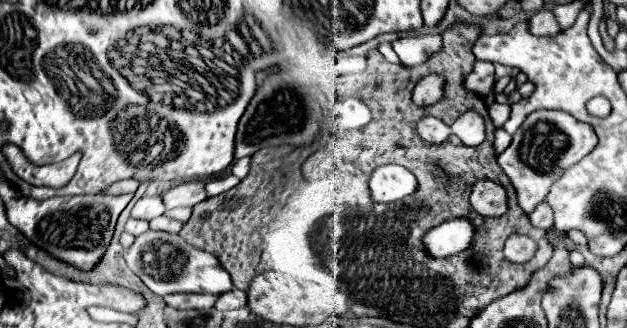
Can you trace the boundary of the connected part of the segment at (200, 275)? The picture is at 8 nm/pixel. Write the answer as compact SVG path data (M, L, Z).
M149 230L137 236L133 246L125 250L123 258L127 260L127 266L145 282L145 286L159 296L173 292L203 292L219 296L235 288L229 272L219 264L213 254L193 248L191 244L181 240L179 234Z

